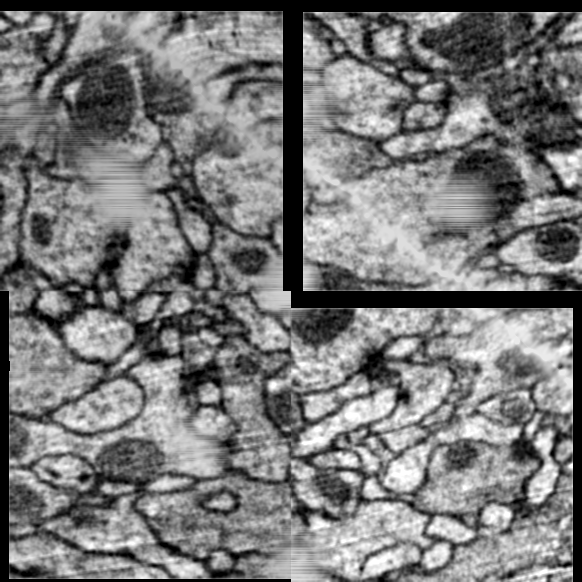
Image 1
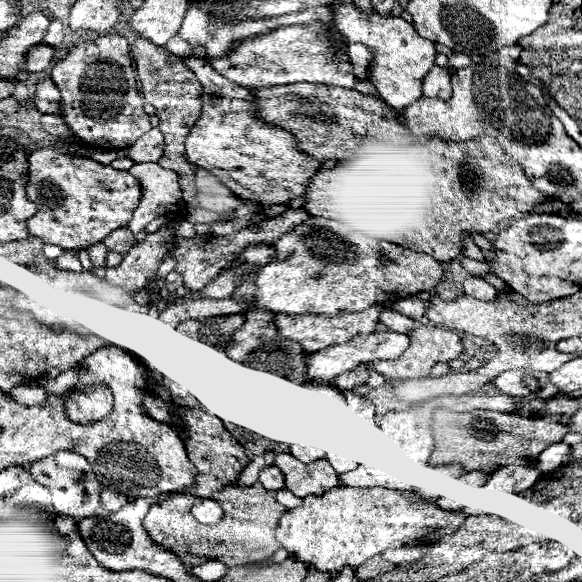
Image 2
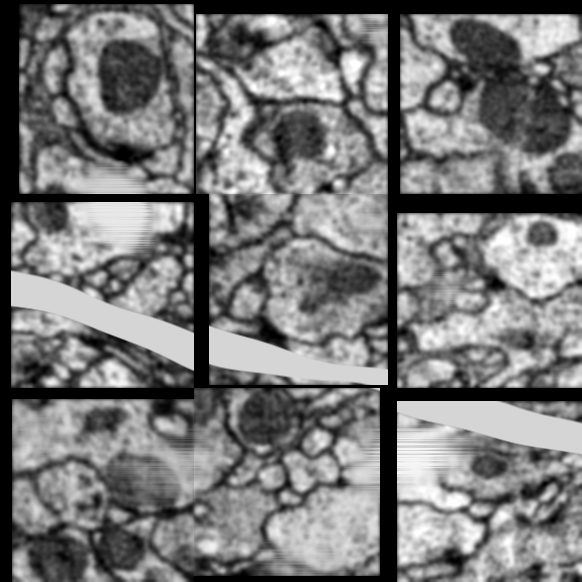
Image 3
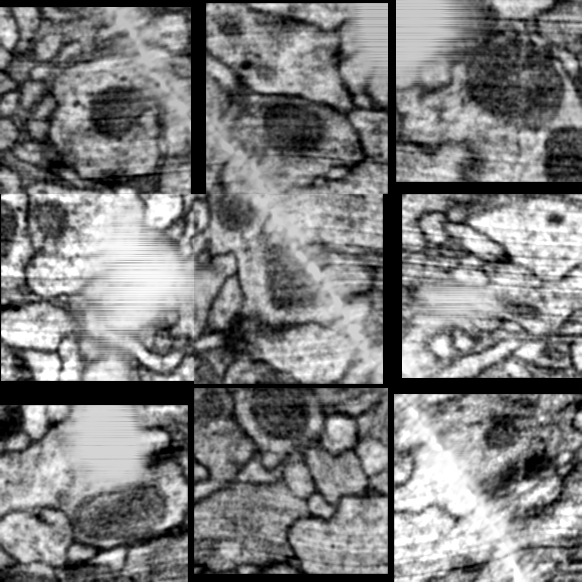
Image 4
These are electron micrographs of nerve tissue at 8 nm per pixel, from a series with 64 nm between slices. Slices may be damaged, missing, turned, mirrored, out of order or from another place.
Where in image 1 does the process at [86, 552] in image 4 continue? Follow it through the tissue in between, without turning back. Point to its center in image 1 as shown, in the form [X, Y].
[114, 489]

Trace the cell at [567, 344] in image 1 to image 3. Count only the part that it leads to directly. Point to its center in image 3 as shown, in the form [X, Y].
[572, 347]

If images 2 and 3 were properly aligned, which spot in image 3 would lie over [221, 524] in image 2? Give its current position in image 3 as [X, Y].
[211, 521]

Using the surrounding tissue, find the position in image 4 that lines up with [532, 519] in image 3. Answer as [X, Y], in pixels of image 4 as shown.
[529, 503]

